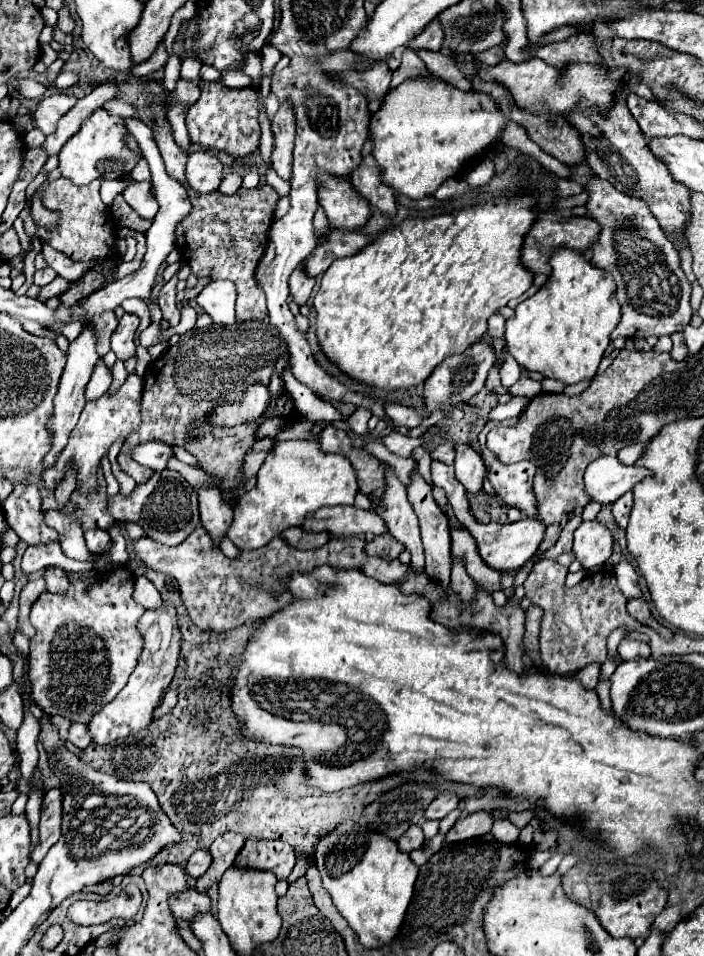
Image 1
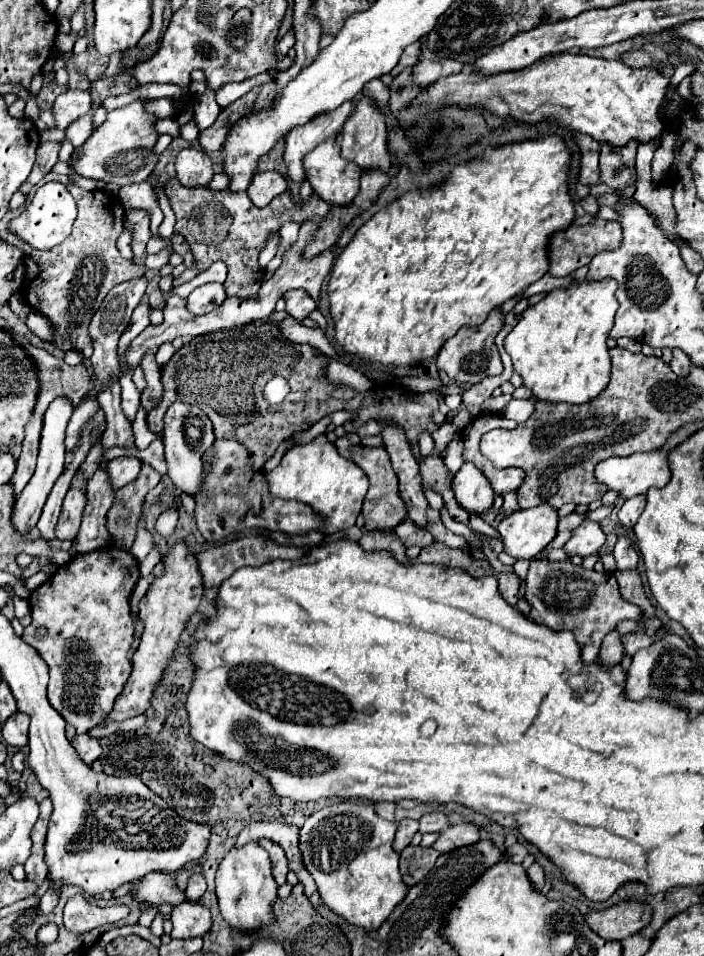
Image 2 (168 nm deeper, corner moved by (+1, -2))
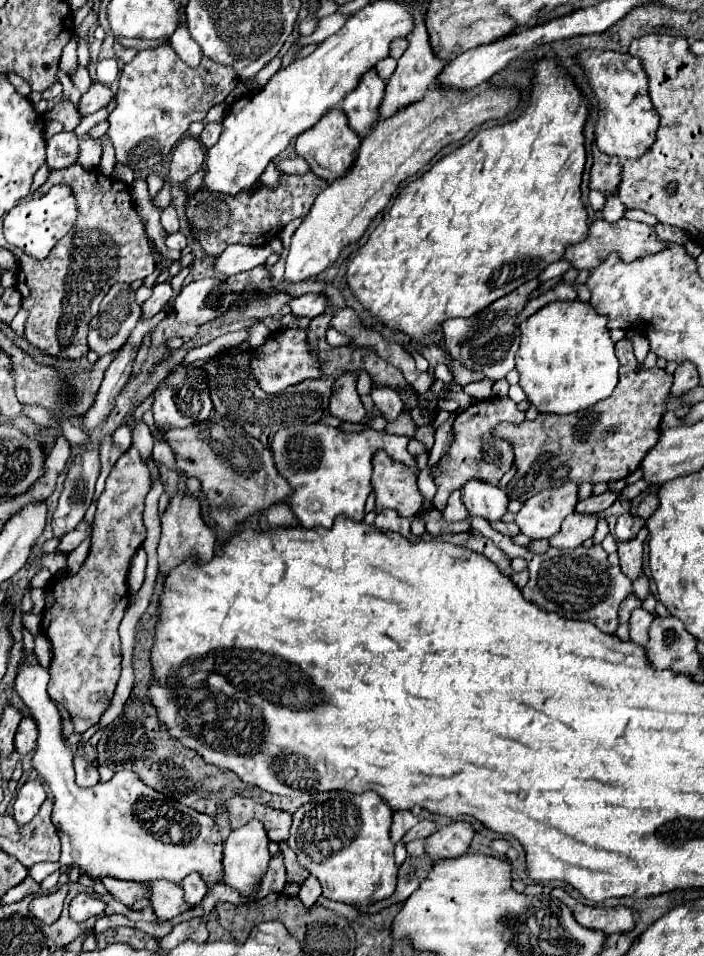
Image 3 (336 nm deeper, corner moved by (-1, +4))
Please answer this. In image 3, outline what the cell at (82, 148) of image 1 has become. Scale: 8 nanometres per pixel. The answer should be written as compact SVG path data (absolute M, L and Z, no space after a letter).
M169 44L139 50L137 56L123 66L115 96L117 106L109 116L111 126L107 136L111 136L115 144L117 162L131 170L153 168L171 152L173 144L187 134L189 124L201 122L209 108L225 102L237 84L239 76L235 76L235 68L215 64L207 56L201 56L199 66L191 68Z

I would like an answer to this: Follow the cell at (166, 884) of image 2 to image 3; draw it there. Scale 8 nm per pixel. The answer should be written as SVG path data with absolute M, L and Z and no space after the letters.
M103 876L101 882L113 898L117 898L119 902L123 902L127 906L131 906L133 902L147 896L147 888L141 882L123 882L123 880L115 880L111 876Z

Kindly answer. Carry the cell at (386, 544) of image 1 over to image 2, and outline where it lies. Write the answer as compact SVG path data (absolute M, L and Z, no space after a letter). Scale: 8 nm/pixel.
M409 518L403 520L399 526L395 526L393 534L397 538L401 538L401 542L405 542L405 548L411 548L411 546L423 548L423 546L433 544L433 536L429 532L425 532L425 530L417 530L415 524Z

